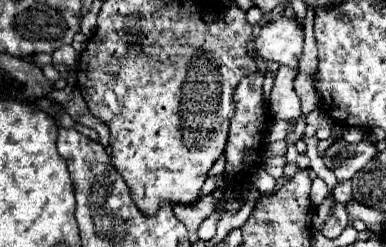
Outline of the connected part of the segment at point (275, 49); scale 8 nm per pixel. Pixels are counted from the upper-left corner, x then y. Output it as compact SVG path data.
M280 16L262 26L258 36L254 38L252 52L258 58L296 68L302 56L302 46L304 46L304 32L298 26L296 18Z

